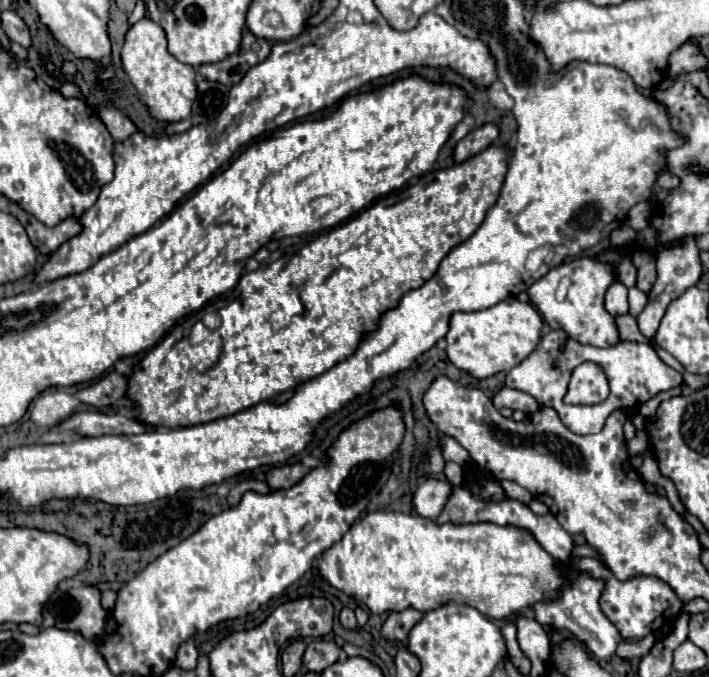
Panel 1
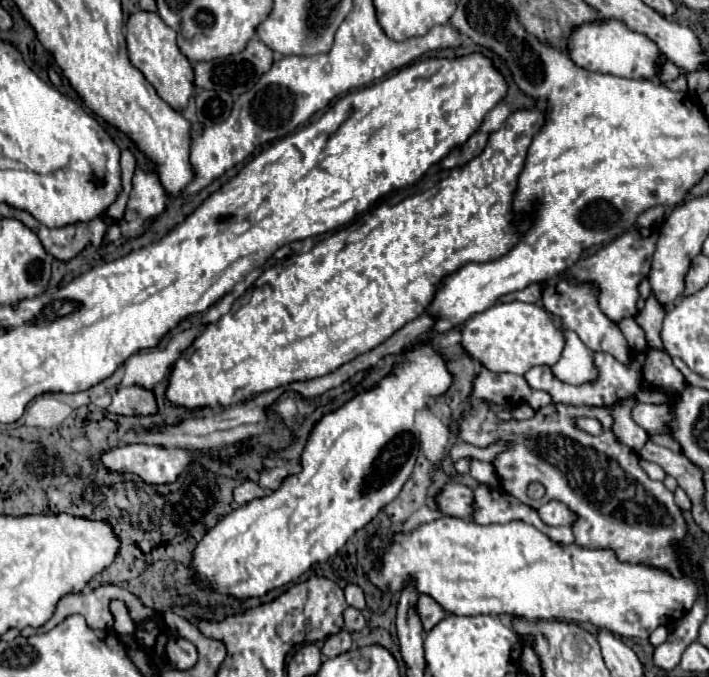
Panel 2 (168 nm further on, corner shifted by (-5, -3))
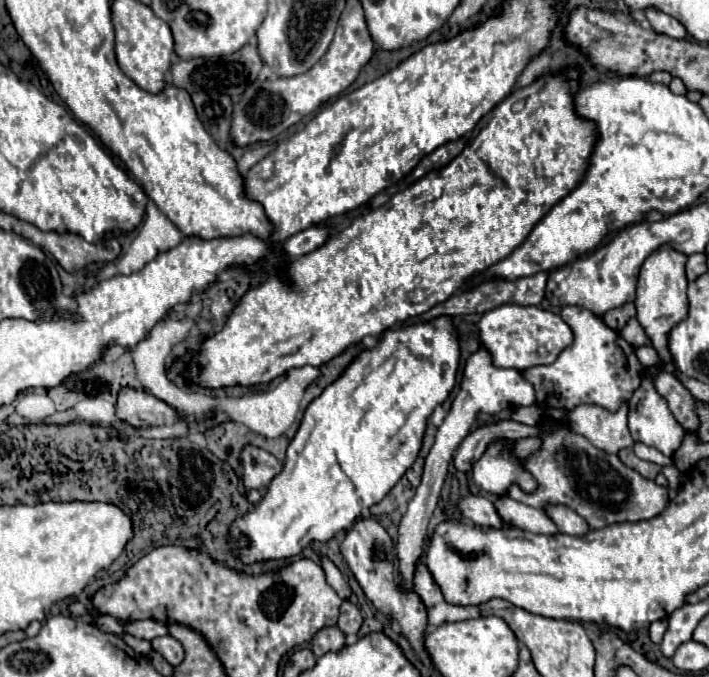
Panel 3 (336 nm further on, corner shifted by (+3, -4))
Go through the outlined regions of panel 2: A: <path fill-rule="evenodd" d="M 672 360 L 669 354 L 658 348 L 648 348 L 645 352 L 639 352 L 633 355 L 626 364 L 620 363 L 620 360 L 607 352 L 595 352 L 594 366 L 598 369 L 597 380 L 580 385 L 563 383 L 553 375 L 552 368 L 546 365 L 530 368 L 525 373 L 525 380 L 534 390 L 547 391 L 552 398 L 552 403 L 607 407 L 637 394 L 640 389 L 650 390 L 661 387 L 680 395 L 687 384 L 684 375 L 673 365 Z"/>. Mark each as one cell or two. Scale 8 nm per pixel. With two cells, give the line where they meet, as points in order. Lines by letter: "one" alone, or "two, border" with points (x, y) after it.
A: one

